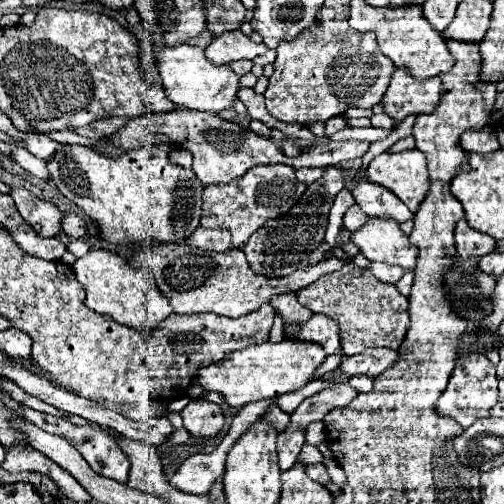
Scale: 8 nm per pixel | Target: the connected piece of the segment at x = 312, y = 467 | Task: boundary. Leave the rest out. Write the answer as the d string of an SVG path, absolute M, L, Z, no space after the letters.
M309 464L307 466L307 474L311 480L315 482L321 482L323 486L327 486L331 480L329 480L329 474L327 474L327 468L325 466L317 466L317 464Z

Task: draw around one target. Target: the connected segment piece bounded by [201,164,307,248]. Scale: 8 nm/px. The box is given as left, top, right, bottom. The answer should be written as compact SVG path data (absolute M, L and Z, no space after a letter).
M275 164L251 168L247 174L243 174L243 178L235 178L235 182L229 182L227 186L205 186L201 224L207 228L221 226L231 230L233 248L239 248L269 218L287 214L291 206L295 206L295 202L301 198L305 188L307 184L295 178L295 170L291 166Z

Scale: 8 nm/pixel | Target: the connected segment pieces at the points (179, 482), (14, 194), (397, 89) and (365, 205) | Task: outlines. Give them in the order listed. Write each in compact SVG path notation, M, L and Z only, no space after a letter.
M217 446L211 454L193 454L189 456L169 484L185 494L207 496L211 486L221 480L221 448Z
M11 186L11 198L17 204L19 214L41 234L41 236L57 236L61 230L63 210L47 202L43 198L37 198L33 192L29 192L23 186Z
M395 68L389 88L383 96L385 114L401 122L407 114L433 112L439 102L441 90L443 90L443 84L439 76L425 78L423 82L419 82L417 78L411 78L407 70Z
M343 170L345 188L351 190L355 202L361 206L361 210L367 216L379 216L379 218L393 218L399 224L405 220L413 220L413 214L391 194L391 190L383 190L383 186L375 186L375 182L367 182L367 172L361 174L361 170Z

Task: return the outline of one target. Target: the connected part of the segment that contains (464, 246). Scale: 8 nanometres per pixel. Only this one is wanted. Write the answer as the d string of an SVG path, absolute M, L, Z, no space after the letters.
M459 220L455 226L455 246L461 258L481 258L485 254L491 254L497 248L497 242L487 234L471 230L471 226L467 226L467 220Z

